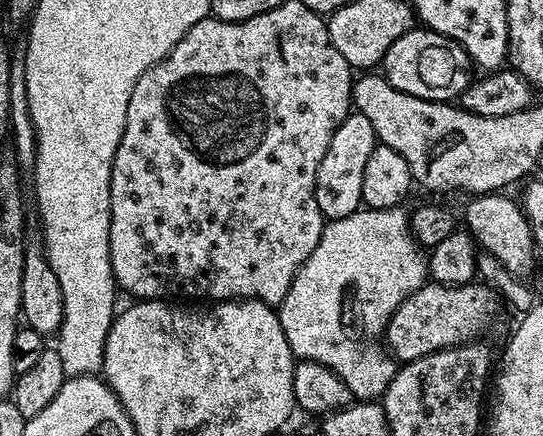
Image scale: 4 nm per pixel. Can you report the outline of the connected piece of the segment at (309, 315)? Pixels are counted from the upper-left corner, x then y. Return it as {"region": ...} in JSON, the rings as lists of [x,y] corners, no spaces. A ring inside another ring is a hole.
{"region":[[[401,207],[396,208],[367,208],[348,214],[348,218],[336,218],[329,221],[322,229],[322,237],[312,250],[312,254],[300,266],[300,270],[294,275],[292,286],[276,311],[280,318],[280,326],[284,330],[284,338],[288,338],[288,346],[299,359],[314,360],[316,358],[332,358],[332,328],[338,328],[338,324],[344,319],[345,298],[352,290],[352,295],[357,298],[362,309],[368,314],[367,330],[376,328],[376,350],[368,350],[364,358],[364,372],[362,374],[344,374],[344,386],[354,395],[355,401],[377,401],[387,390],[392,378],[398,372],[399,365],[393,356],[384,347],[383,336],[386,324],[392,318],[392,314],[416,289],[422,287],[428,280],[428,256],[420,247],[417,240],[410,232],[410,217]]]}

